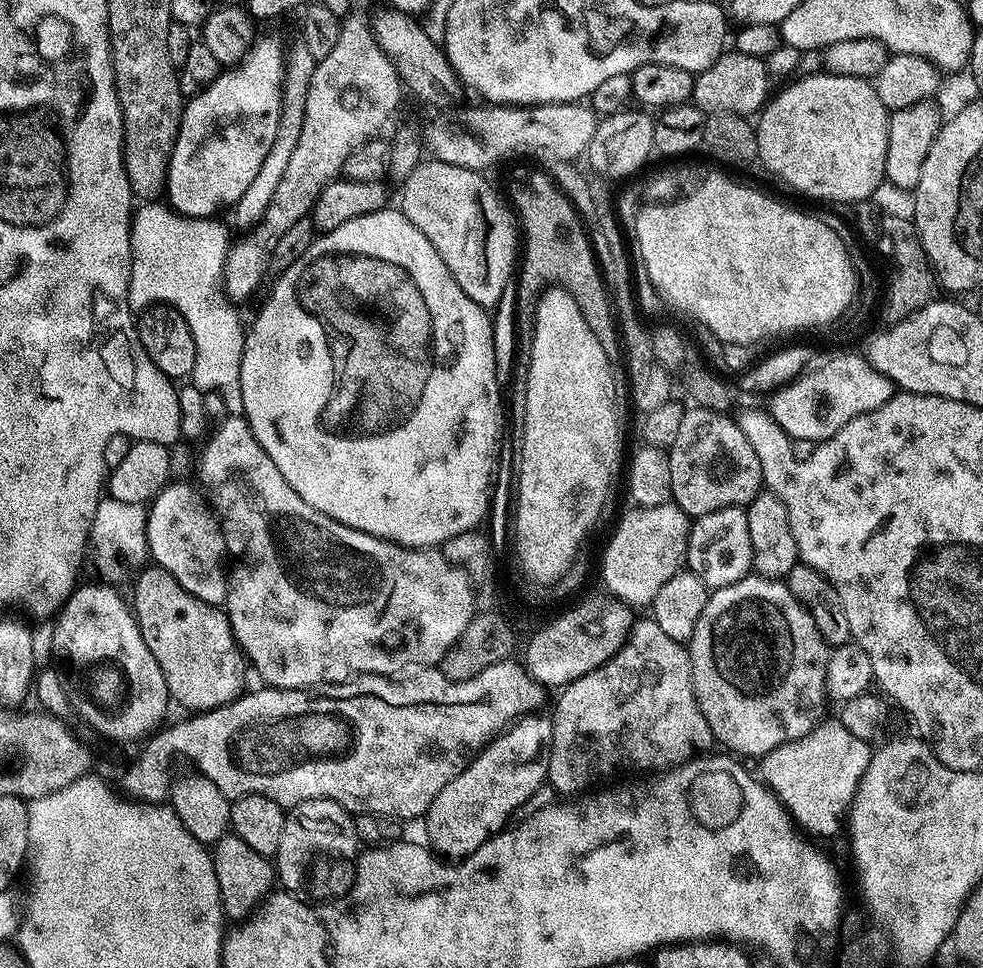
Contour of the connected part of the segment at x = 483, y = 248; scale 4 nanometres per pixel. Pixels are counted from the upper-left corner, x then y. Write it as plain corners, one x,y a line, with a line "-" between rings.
425,159
403,180
404,193
398,208
430,238
430,246
438,250
438,258
446,262
446,270
450,270
454,282
462,286
479,308
492,310
503,298
504,287
511,276
513,279
518,264
518,228
513,213
504,212
495,190
484,178
473,168

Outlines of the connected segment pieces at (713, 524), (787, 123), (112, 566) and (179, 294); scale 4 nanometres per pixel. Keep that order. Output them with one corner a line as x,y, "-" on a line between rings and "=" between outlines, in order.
723,508
702,514
688,529
687,571
693,572
709,590
725,588
753,571
748,514
744,508
=
819,74
812,76
800,76
793,79
789,88
784,88
780,93
773,95
768,103
764,105
759,113
758,119
755,121
756,141
758,142
758,150
756,155
759,163
764,163
774,175
780,180
785,180
790,187
796,192
801,192
804,196
813,196
816,200
833,200
836,204
855,205
857,202
867,201
868,196
872,196
880,188
880,183
885,183
886,177
886,146
888,145
888,117
889,109
882,106
882,102
878,98
875,87
867,80
859,80
858,78
846,78
845,76
833,76
831,74
=
112,497
102,498
95,511
89,536
90,556
99,572
112,582
124,577
128,572
137,571
146,563
150,554
150,524
148,528
147,509
140,504
118,502
=
144,202
141,205
141,208
139,205
135,209
132,217
132,277
128,287
128,300
136,310
167,306
182,317
186,326
190,326
190,334
194,334
196,347
196,361
190,383
200,388
201,393
220,392
226,402
228,416
243,416
240,367
246,324
245,321
244,324
240,321
239,314
232,309
234,301
224,289
224,263
227,262
230,251
229,225
219,224
219,219
216,218
181,216
164,202

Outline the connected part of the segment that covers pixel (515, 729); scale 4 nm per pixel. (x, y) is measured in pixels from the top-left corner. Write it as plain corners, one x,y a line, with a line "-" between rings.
540,714
522,716
503,732
493,736
489,744
468,763
468,768
462,770
462,774
458,774
458,778
454,778
450,786
445,786
438,798
434,798
434,802
428,807
426,821
428,820
428,836
432,839
431,847
437,853
448,858
463,858
478,850
478,846
485,844
507,825
504,823
511,816
515,817
519,813
534,790
546,783
552,749
552,721
547,715
538,715

